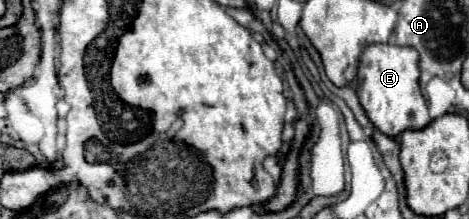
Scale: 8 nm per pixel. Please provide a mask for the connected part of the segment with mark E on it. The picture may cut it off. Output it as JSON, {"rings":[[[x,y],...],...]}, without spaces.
{"rings":[[[373,44],[363,50],[355,92],[373,126],[391,138],[405,130],[421,130],[431,122],[427,102],[419,90],[419,54],[413,48]]]}

